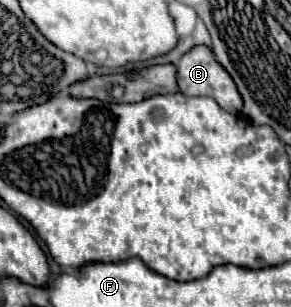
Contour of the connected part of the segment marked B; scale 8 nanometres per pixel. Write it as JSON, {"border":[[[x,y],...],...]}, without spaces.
{"border":[[[204,45],[194,47],[178,61],[178,89],[184,95],[212,97],[228,113],[242,111],[242,97],[232,77]]]}

